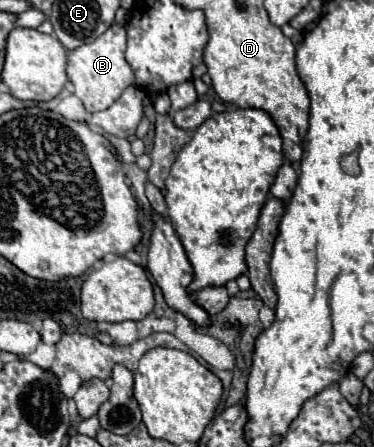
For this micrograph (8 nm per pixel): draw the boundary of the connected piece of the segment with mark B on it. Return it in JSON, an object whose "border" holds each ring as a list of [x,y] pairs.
{"border":[[[116,22],[94,42],[68,52],[66,74],[68,80],[74,84],[74,94],[82,100],[88,112],[98,112],[108,108],[110,104],[114,104],[114,100],[118,100],[118,96],[128,86],[134,84],[134,72],[128,66],[124,52],[126,52],[126,28]]]}

